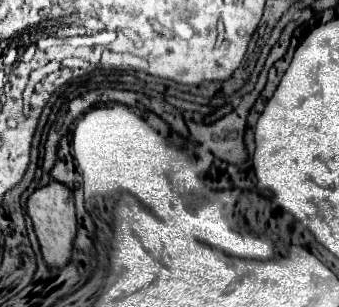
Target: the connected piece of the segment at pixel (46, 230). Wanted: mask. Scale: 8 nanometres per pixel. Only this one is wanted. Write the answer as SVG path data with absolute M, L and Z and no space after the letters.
M51 181L49 185L35 189L27 199L27 213L33 221L35 235L41 245L41 253L47 265L51 267L63 267L67 265L71 251L73 251L73 239L77 235L77 219L75 219L75 201L73 191L59 181Z

